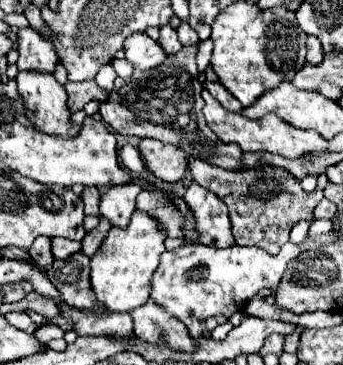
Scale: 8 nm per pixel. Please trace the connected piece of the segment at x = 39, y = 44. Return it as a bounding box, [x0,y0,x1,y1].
[18,27,58,73]

